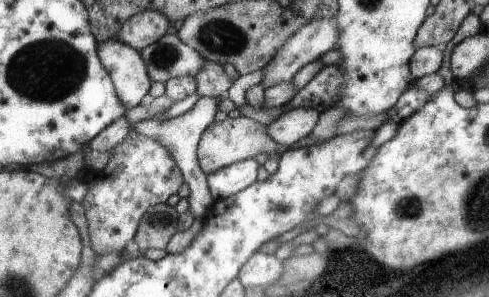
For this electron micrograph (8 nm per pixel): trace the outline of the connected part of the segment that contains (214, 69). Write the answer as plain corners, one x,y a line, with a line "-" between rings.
206,60
194,78
197,82
195,92
200,97
217,97
222,93
226,94
233,82
233,78
227,77
222,65

